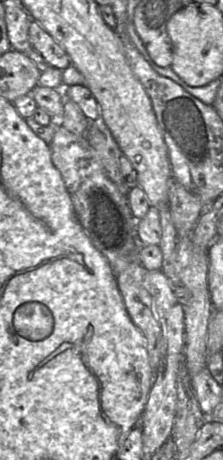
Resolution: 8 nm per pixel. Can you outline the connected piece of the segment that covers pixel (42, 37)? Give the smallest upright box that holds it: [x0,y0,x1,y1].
[29,19,71,70]

